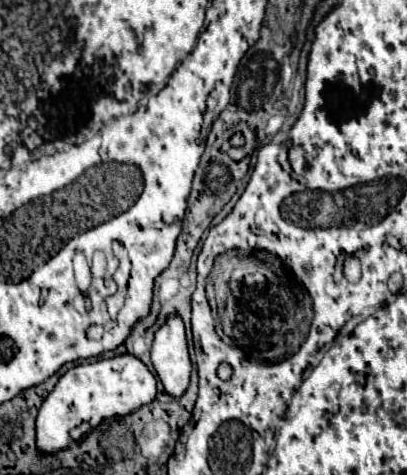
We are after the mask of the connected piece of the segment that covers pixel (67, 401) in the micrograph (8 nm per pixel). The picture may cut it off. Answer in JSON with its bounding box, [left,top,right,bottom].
[36,354,156,452]

